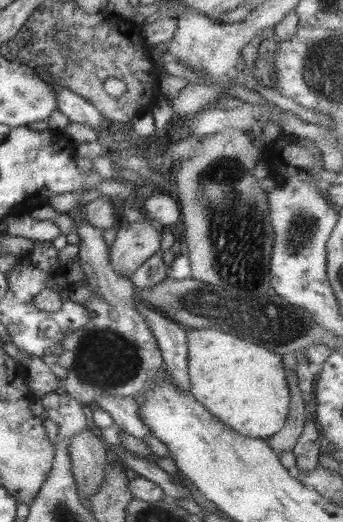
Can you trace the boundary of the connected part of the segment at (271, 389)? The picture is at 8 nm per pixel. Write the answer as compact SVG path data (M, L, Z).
M189 329L187 336L191 394L235 433L266 440L278 434L291 404L282 355L215 329Z

